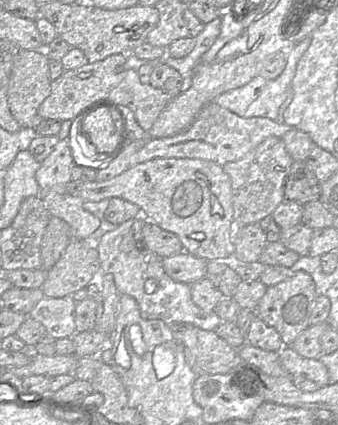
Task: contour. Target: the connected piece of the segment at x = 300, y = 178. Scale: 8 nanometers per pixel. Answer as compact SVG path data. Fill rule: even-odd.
M293 162L284 185L284 198L302 206L318 200L322 184L306 162Z

